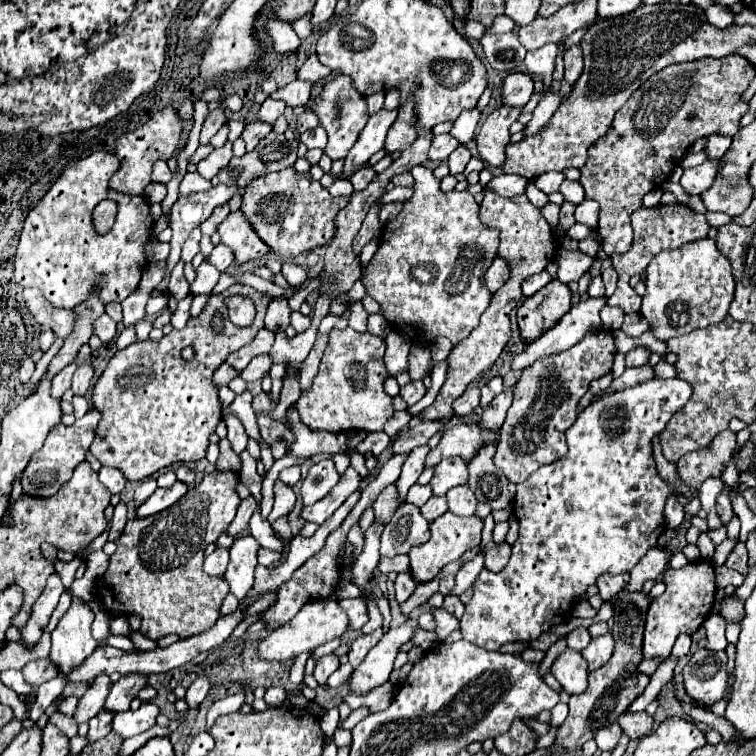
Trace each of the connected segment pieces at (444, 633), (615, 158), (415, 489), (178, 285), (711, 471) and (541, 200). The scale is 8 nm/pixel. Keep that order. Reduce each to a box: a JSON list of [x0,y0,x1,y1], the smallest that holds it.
[[431,608,459,640],[581,54,755,256],[405,484,431,508],[169,260,189,302],[677,430,737,488],[525,182,547,208]]

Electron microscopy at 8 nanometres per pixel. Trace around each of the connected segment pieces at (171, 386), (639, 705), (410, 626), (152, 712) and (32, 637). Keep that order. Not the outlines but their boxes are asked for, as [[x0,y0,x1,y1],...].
[[91,284,271,480],[625,658,677,713],[343,620,417,696],[111,702,161,738],[21,574,65,648]]

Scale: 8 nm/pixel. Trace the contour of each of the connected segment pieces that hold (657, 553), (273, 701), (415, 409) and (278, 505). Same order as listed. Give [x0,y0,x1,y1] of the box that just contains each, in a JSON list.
[[625,548,669,594],[264,686,286,706],[409,360,449,416],[267,480,296,523]]

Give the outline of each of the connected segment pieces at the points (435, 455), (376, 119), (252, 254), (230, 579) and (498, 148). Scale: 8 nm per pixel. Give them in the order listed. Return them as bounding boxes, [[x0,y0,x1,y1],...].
[[425,422,499,468],[343,110,397,178],[219,212,269,264],[225,534,261,600],[475,106,521,166]]

